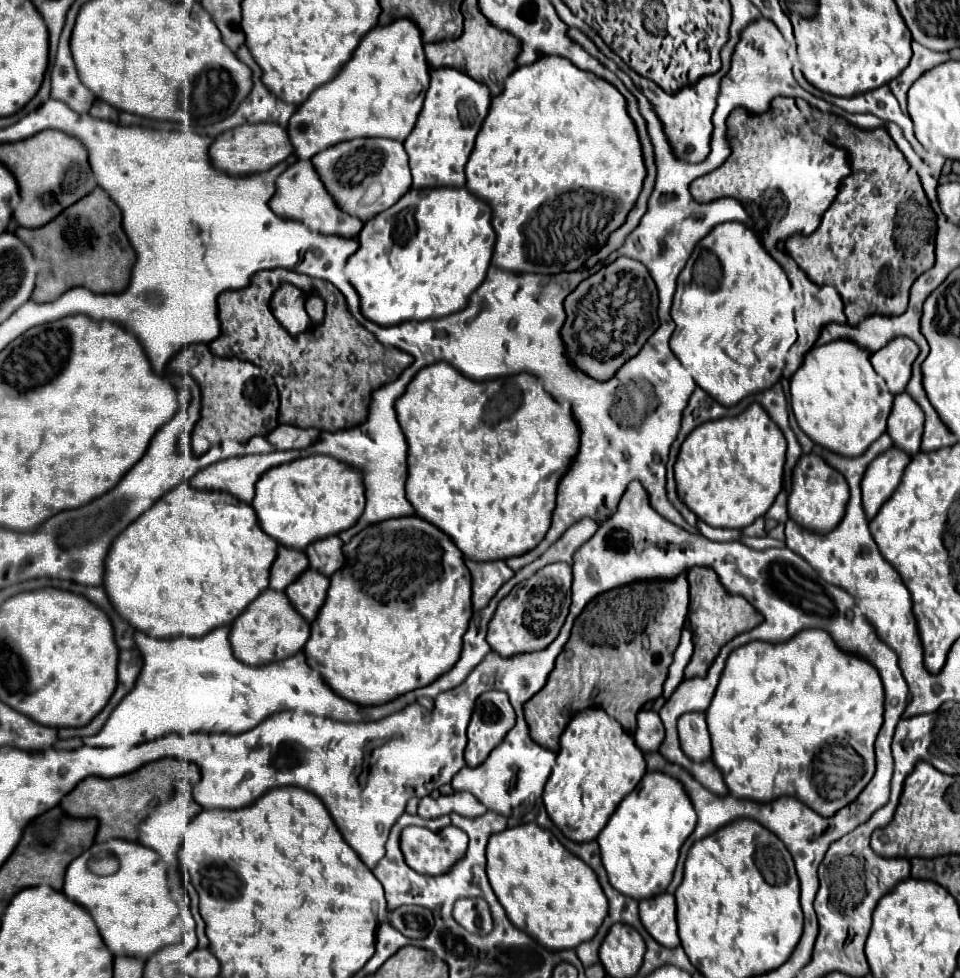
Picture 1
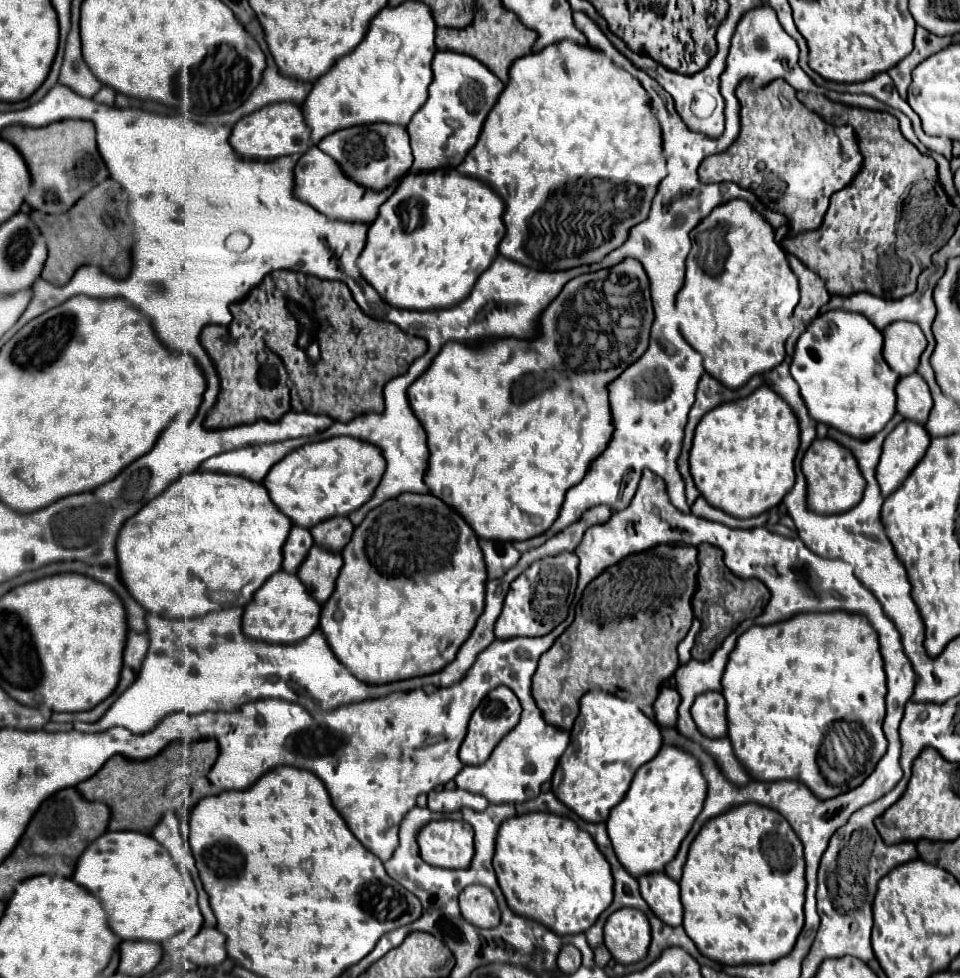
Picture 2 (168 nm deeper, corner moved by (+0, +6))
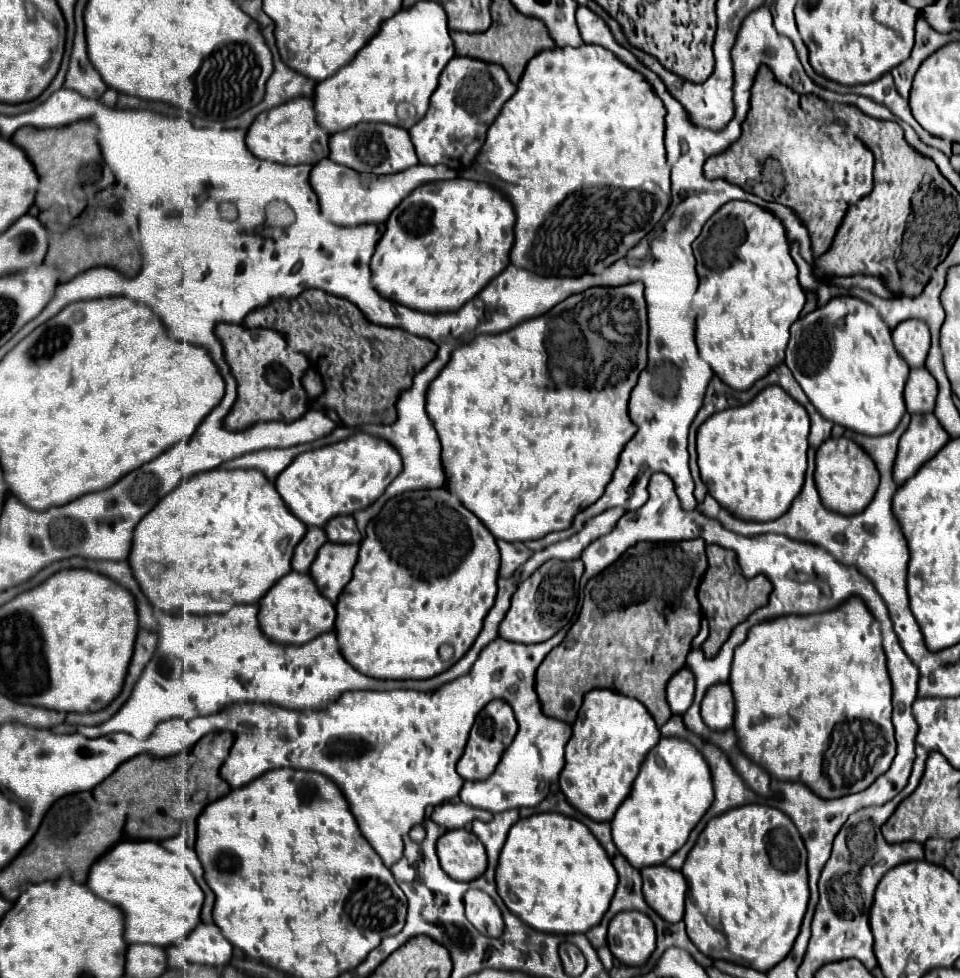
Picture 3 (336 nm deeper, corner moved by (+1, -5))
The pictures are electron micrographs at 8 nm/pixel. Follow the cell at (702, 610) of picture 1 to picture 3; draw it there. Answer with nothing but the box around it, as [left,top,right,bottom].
[698,544,772,658]

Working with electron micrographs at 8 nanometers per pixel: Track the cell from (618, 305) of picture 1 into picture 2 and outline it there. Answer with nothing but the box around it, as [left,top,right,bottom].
[409,259,653,541]

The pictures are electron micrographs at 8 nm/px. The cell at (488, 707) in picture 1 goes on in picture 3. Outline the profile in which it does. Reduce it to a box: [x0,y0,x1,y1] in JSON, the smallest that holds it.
[458,700,518,780]

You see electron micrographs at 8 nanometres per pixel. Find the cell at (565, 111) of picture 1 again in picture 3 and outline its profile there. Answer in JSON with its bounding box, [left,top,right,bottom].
[462,44,670,276]

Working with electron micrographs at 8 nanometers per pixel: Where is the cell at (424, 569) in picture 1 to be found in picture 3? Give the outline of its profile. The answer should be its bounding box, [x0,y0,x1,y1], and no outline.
[334,488,500,680]

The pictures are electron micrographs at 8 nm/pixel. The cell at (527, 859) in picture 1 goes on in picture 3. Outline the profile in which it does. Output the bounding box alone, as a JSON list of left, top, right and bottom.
[496,812,618,934]

